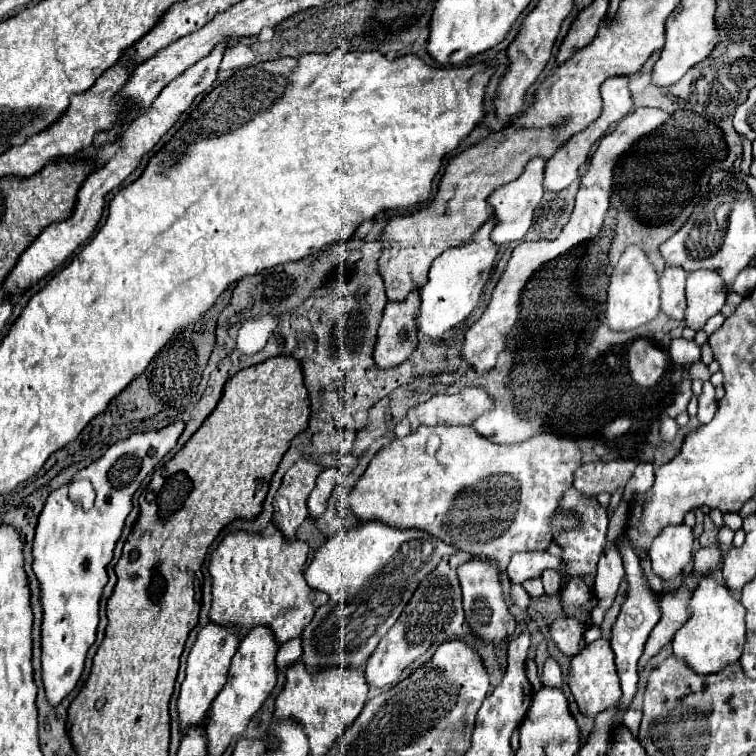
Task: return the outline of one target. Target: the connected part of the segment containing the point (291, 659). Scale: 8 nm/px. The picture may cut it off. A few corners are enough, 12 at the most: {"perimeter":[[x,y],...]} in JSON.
{"perimeter":[[300,639],[280,647],[278,671],[298,663],[302,655]]}

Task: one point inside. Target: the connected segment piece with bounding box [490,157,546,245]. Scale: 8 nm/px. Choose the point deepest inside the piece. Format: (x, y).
(514, 203)

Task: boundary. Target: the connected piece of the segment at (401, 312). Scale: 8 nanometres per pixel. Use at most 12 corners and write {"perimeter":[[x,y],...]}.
{"perimeter":[[420,293],[388,303],[378,327],[378,369],[398,367],[418,347]]}

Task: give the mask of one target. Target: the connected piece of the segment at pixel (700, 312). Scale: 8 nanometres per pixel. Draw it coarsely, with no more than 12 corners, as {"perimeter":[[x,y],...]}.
{"perimeter":[[690,273],[686,327],[704,329],[726,303],[722,277]]}

